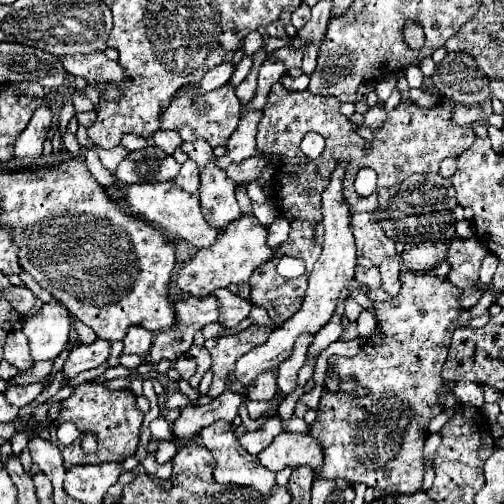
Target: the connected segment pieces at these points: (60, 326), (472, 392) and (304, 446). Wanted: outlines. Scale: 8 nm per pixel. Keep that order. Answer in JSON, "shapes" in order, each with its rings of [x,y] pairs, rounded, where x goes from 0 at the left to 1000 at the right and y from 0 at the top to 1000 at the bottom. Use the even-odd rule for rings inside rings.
{"shapes":[[[[113,595],[85,603],[85,611],[58,627],[46,639],[46,659],[58,675],[65,714],[69,718],[109,714],[125,687],[133,683],[137,651],[141,651],[137,615]]],[[[907,758],[899,786],[915,802],[935,802],[942,810],[954,810],[962,802],[962,786],[958,786],[954,766],[950,762],[938,762],[938,758]]],[[[558,857],[538,885],[530,885],[514,905],[518,921],[538,937],[554,937],[569,925],[613,925],[637,929],[641,925],[641,893],[637,881],[613,861],[589,857]]]]}

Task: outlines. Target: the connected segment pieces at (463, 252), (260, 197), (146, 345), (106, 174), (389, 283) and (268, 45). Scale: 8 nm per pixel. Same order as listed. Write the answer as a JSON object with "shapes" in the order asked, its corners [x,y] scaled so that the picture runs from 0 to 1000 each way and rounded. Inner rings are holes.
{"shapes":[[[[946,472],[895,476],[887,504],[887,520],[895,524],[895,540],[887,548],[891,560],[915,575],[946,571],[950,524],[958,520],[962,504],[966,504],[966,488]]],[[[494,361],[494,369],[490,369],[490,381],[494,381],[494,393],[498,393],[498,401],[510,401],[510,405],[522,405],[522,401],[530,401],[530,393],[526,393],[526,385],[522,385],[522,373],[518,373],[518,365],[514,365],[514,361]]],[[[260,647],[252,655],[252,667],[244,675],[248,702],[292,702],[304,683],[304,659],[296,659],[284,647]]],[[[177,298],[177,302],[169,306],[169,321],[173,321],[177,341],[181,341],[181,345],[192,353],[192,361],[196,361],[200,369],[212,369],[212,373],[232,369],[232,349],[228,349],[224,341],[216,341],[216,337],[212,337],[212,333],[200,325],[200,317],[196,317],[192,302]]],[[[784,508],[784,516],[760,520],[752,536],[756,536],[756,575],[768,579],[772,587],[788,587],[792,583],[792,540],[796,540],[792,508]]],[[[534,75],[522,91],[526,107],[542,107],[550,95],[562,95],[562,91],[577,91],[581,87],[581,75]]]]}

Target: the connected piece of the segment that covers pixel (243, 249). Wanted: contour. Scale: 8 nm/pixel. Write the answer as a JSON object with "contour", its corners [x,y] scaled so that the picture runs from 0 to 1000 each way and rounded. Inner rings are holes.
{"contour":[[[482,425],[474,437],[446,448],[419,492],[395,496],[379,520],[367,524],[351,552],[351,567],[379,587],[415,587],[431,571],[450,571],[454,563],[490,560],[506,532],[542,512],[542,496],[530,488],[530,448],[522,448],[502,425]]]}

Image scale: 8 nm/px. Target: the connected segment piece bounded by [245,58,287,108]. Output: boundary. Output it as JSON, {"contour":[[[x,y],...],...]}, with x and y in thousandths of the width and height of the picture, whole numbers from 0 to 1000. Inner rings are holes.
{"contour":[[[526,115],[518,135],[514,135],[514,171],[510,171],[510,187],[506,194],[486,210],[486,214],[522,214],[526,202],[530,202],[530,187],[538,179],[538,171],[546,163],[554,163],[554,155],[569,143],[565,127],[558,119],[534,119]]]}

